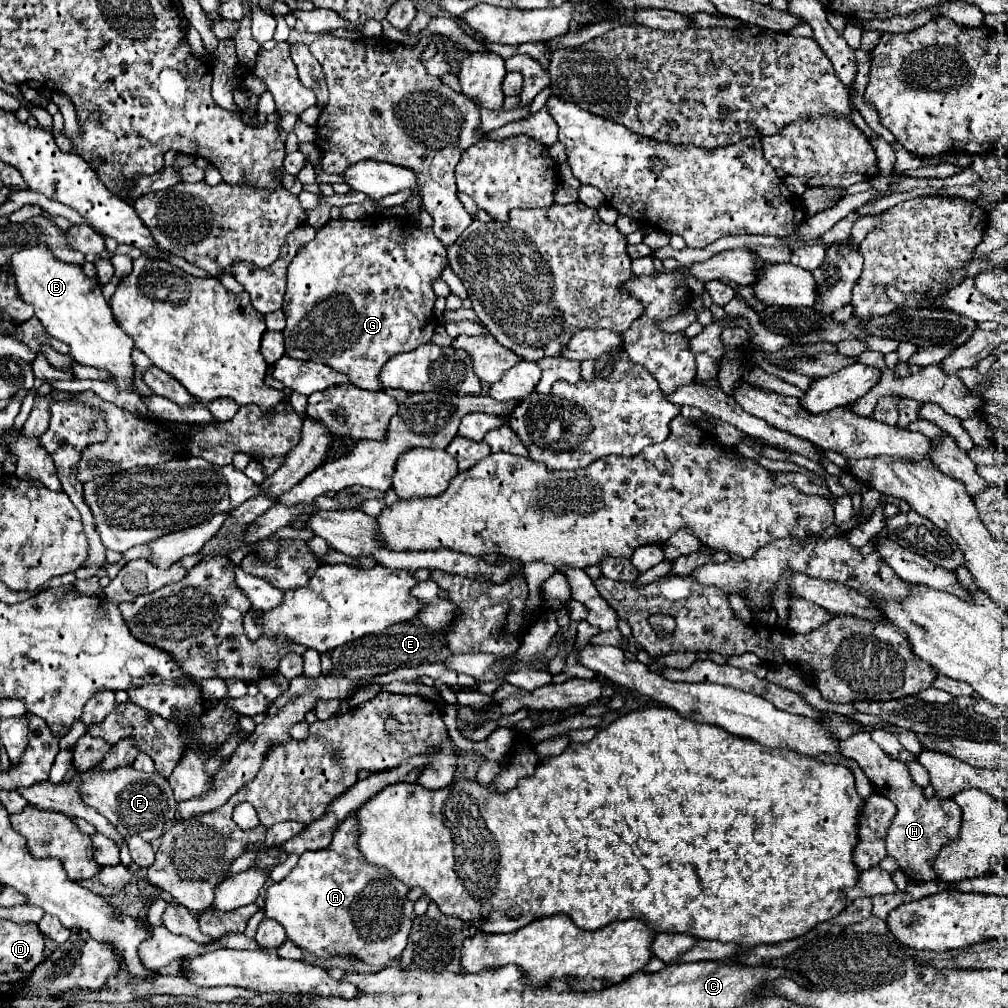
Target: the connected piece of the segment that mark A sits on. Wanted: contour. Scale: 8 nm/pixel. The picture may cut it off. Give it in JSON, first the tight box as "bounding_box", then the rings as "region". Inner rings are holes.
{"bounding_box":[263,816,415,966],"region":[[[347,816],[337,826],[329,848],[301,854],[297,868],[293,868],[293,872],[281,882],[269,886],[263,912],[267,918],[281,922],[289,940],[293,940],[299,948],[313,952],[321,960],[331,954],[357,954],[357,958],[365,964],[385,966],[389,960],[401,956],[415,920],[413,902],[407,898],[409,890],[411,888],[399,882],[389,870],[377,868],[361,856],[357,848],[357,820],[355,816]]]}

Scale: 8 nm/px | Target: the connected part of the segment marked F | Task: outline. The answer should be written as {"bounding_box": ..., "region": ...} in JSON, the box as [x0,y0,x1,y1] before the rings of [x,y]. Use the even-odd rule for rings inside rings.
{"bounding_box":[79,766,177,842],"region":[[[133,766],[115,768],[115,770],[87,770],[79,776],[79,794],[83,804],[95,808],[105,816],[123,838],[133,834],[141,836],[145,842],[157,840],[169,822],[175,818],[177,802],[167,778],[159,774],[137,772]]]}

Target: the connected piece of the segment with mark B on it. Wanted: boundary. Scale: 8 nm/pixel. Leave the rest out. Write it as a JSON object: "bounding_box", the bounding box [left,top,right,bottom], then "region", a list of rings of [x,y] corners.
{"bounding_box":[5,244,133,388],"region":[[[37,244],[13,254],[5,270],[15,276],[19,298],[35,308],[35,316],[53,338],[71,348],[75,362],[109,370],[117,378],[119,388],[133,386],[133,340],[117,326],[101,294],[101,286],[85,276],[81,266],[61,262],[47,244]]]}

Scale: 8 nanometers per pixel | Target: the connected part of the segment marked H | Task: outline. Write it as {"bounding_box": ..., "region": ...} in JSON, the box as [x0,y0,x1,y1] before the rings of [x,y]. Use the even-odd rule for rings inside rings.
{"bounding_box":[841,732,961,882],"region":[[[859,732],[859,734],[843,740],[841,754],[859,762],[859,766],[865,770],[865,774],[873,782],[875,790],[879,794],[887,796],[897,806],[897,816],[895,816],[895,820],[889,828],[889,836],[887,836],[889,856],[897,860],[899,868],[907,874],[909,880],[913,880],[913,882],[937,880],[937,872],[933,870],[935,858],[945,844],[949,844],[951,840],[957,838],[959,826],[961,826],[961,808],[955,804],[955,800],[953,798],[941,800],[937,796],[925,798],[923,788],[913,782],[907,764],[891,758],[877,742],[871,740],[871,736],[867,732]],[[863,752],[865,752],[865,762],[859,762]]]}

